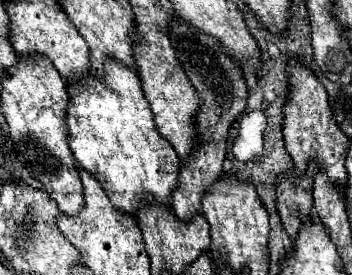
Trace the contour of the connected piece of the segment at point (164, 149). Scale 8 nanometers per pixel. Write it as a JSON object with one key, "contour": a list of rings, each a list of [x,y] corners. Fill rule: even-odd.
{"contour":[[[106,60],[104,66],[104,80],[90,76],[84,84],[68,84],[70,104],[66,120],[74,158],[102,184],[118,210],[136,218],[146,194],[170,208],[170,196],[180,176],[180,158],[172,144],[160,136],[138,74],[116,60]]]}

